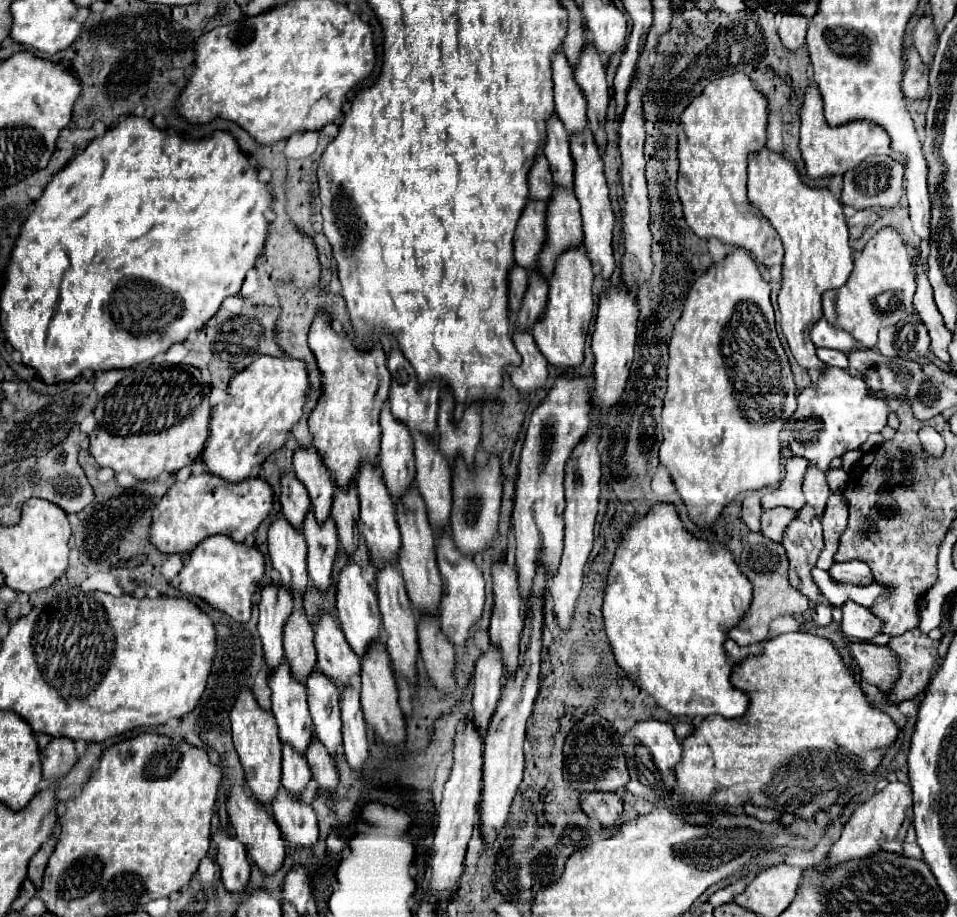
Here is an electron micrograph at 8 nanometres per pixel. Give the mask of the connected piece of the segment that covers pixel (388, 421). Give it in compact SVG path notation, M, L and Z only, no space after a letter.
M388 405L380 411L380 427L382 427L382 443L380 443L380 461L378 465L384 471L384 481L394 497L398 497L412 485L414 481L414 439L392 417Z

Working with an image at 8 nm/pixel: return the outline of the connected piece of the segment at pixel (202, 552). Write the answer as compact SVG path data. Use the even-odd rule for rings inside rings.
M224 535L208 537L192 553L182 571L170 581L174 589L196 595L210 607L230 615L236 621L248 621L252 609L252 595L264 575L264 555L256 547L236 543Z

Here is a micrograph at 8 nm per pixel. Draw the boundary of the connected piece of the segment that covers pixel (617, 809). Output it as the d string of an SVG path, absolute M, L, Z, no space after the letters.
M582 793L582 797L580 797L580 809L588 817L596 817L602 825L612 827L620 819L620 815L622 815L622 799L616 793Z

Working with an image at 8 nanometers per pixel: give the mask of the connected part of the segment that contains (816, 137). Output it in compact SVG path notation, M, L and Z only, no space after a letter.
M808 85L804 103L800 109L800 153L806 163L806 171L812 179L828 177L828 175L842 175L848 169L854 169L862 163L862 159L872 155L890 155L890 137L880 125L872 121L850 121L846 125L830 127L822 113L822 97L818 87Z

